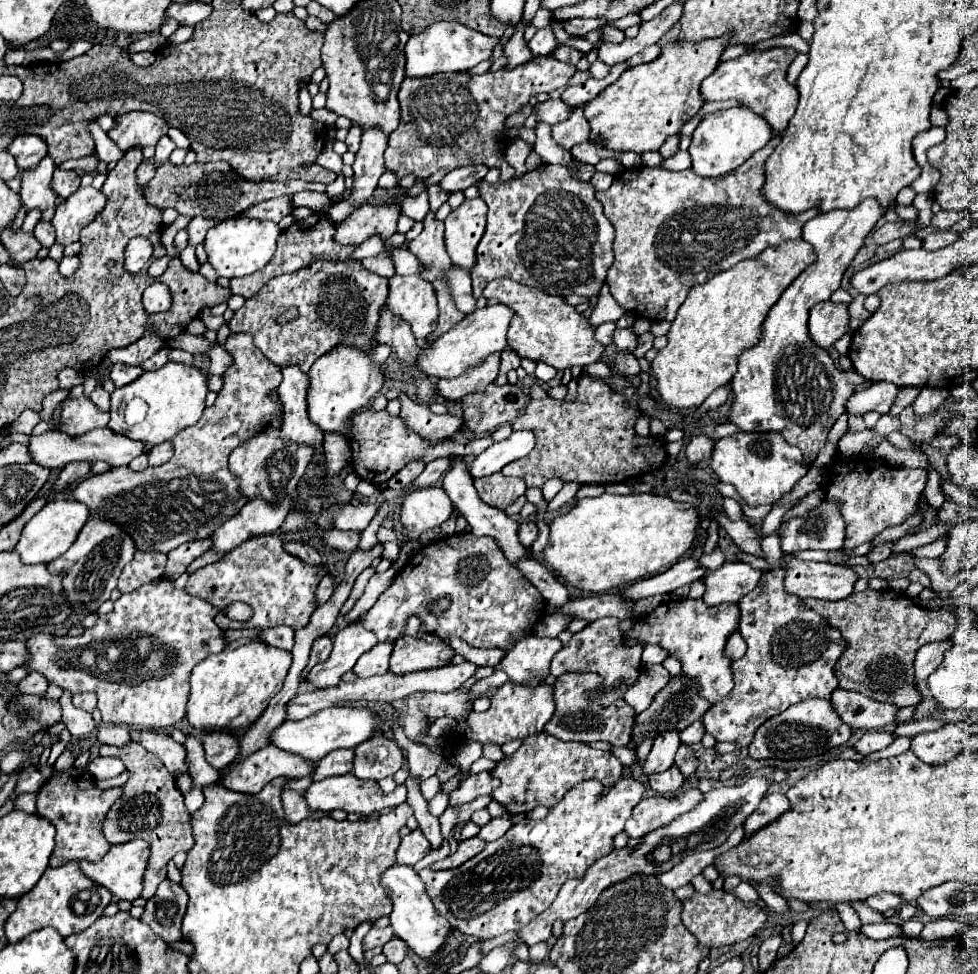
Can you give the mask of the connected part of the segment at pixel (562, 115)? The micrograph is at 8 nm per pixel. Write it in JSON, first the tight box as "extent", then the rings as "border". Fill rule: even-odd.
{"extent":[538,99,572,125],"border":[[[548,99],[544,103],[538,103],[538,119],[546,121],[548,125],[556,125],[560,121],[566,121],[572,113],[572,107],[566,105],[562,99]]]}

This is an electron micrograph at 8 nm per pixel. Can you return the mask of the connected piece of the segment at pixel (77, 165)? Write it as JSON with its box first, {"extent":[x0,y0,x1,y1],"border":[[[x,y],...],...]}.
{"extent":[58,157,96,171],"border":[[[82,157],[82,159],[70,159],[70,161],[64,161],[60,163],[58,167],[60,169],[76,169],[76,171],[94,171],[96,169],[96,157]]]}

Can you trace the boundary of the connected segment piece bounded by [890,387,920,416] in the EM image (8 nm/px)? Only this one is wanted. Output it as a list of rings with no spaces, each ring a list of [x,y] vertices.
[[[904,387],[904,389],[900,389],[900,393],[898,393],[896,401],[894,401],[894,407],[890,409],[890,415],[900,415],[900,411],[904,411],[906,407],[910,407],[914,403],[918,393],[920,393],[918,387]]]

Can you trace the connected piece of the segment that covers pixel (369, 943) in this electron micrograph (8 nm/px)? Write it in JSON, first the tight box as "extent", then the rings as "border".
{"extent":[362,927,394,951],"border":[[[372,927],[372,929],[366,933],[362,947],[364,947],[364,951],[366,951],[366,949],[372,949],[372,947],[382,947],[384,943],[388,943],[388,941],[390,941],[390,937],[394,937],[392,927],[386,927],[386,929]]]}

